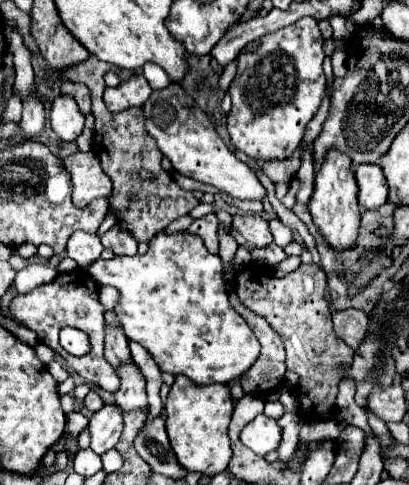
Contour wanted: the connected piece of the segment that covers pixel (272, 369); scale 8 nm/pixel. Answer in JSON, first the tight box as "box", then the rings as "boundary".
{"box":[230,291,286,395],"boundary":[[[230,291],[230,303],[232,307],[242,313],[254,335],[258,337],[262,351],[258,361],[240,377],[240,385],[244,393],[258,393],[264,395],[270,389],[276,389],[282,385],[284,375],[286,375],[286,365],[284,365],[284,343],[280,335],[268,325],[268,321],[248,307],[244,307],[234,291]]]}

